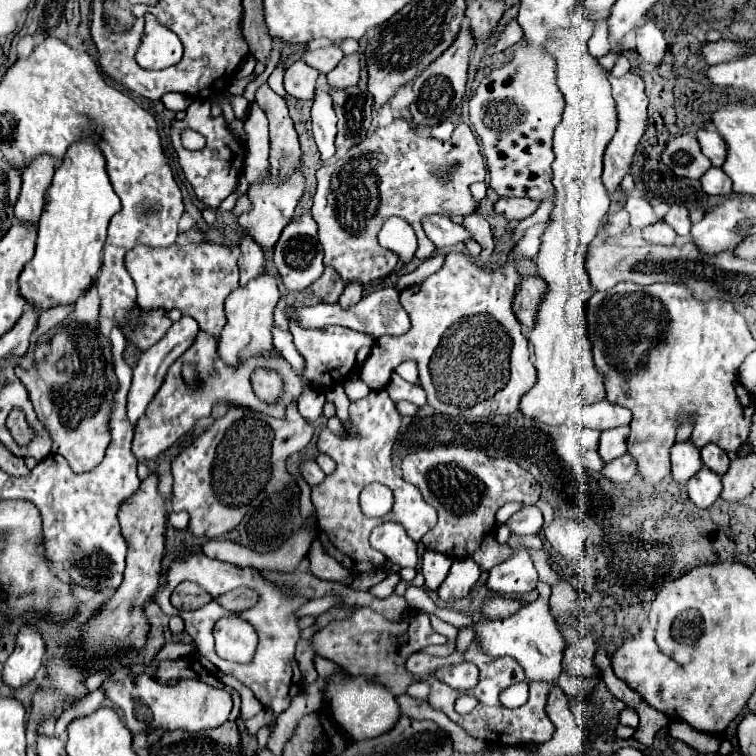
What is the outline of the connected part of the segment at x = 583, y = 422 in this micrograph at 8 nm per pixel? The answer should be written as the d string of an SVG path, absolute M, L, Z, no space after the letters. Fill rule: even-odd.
M608 400L596 402L592 406L584 406L580 412L578 424L584 428L594 428L594 430L608 430L608 428L618 428L618 426L628 426L632 420L628 408L620 408L616 404L610 404Z

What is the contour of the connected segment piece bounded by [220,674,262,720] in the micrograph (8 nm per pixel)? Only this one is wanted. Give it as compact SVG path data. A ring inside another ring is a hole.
M220 674L220 676L222 676L222 682L224 682L226 686L230 686L232 690L236 690L236 692L240 694L240 698L242 698L242 710L240 710L240 716L242 716L244 720L256 716L256 714L262 710L260 702L254 698L254 694L252 694L252 690L250 690L248 686L244 686L244 684L242 684L240 680L236 680L234 676L228 676L228 674Z

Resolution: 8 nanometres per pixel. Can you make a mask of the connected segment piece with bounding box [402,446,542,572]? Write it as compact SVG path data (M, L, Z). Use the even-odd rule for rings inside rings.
M440 446L418 450L402 460L402 478L420 488L422 498L436 508L438 524L424 534L426 550L448 554L450 558L472 558L482 570L504 562L512 550L494 538L494 514L506 502L532 506L540 498L538 480L508 458L490 458L476 448Z

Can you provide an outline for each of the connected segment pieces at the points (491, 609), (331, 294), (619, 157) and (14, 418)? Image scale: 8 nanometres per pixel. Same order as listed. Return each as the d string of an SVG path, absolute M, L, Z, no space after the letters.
M496 596L484 602L484 614L492 620L496 618L508 618L512 616L518 608L522 608L524 602L516 602L514 598L506 598L506 596Z
M330 266L324 270L324 274L312 284L312 290L316 296L320 296L324 302L332 304L338 302L342 290L344 290L344 282L342 278L336 274L336 270L332 270Z
M608 72L608 80L612 84L612 96L616 100L616 108L618 108L618 130L612 138L612 142L608 144L606 148L606 154L604 154L604 174L602 174L602 182L606 186L608 192L616 190L622 182L622 178L628 174L628 168L630 168L630 162L632 162L632 156L636 152L636 146L644 134L644 128L646 128L646 106L648 106L648 98L644 94L644 82L640 76L628 72L620 78L612 76L612 72Z
M16 408L16 410L10 412L6 426L8 426L12 438L14 438L20 446L22 446L22 444L26 446L28 442L32 442L32 438L34 438L32 428L28 426L28 422L26 422L26 418L24 418L24 412L22 412L20 408Z

